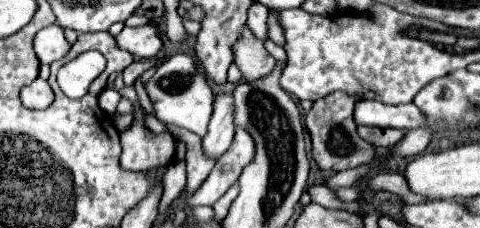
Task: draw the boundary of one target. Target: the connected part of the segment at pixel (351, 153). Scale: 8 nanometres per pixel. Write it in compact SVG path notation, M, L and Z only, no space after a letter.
M333 92L331 96L317 100L311 112L307 114L305 124L313 140L311 154L321 170L331 170L331 172L349 170L349 168L371 164L377 158L377 148L357 134L357 124L353 120L355 102L357 100L353 96L347 96L347 92Z

